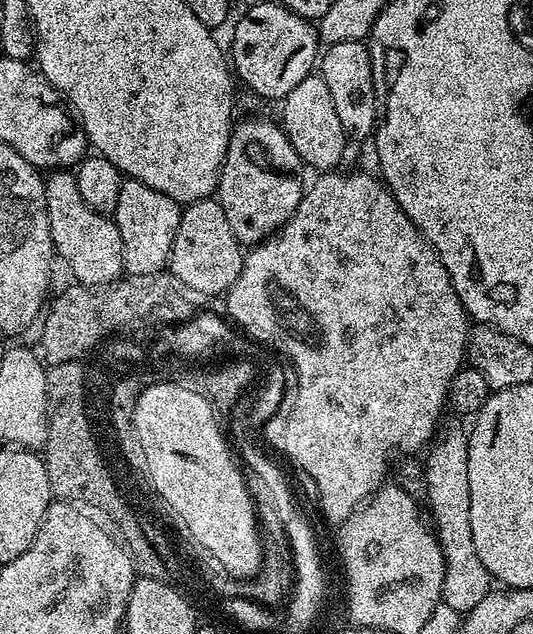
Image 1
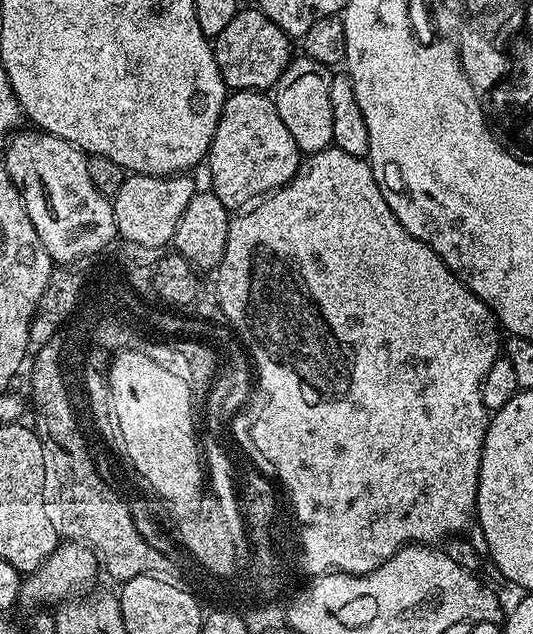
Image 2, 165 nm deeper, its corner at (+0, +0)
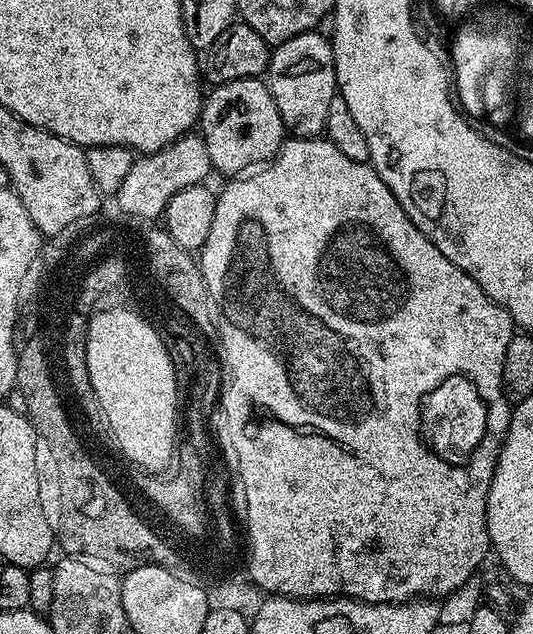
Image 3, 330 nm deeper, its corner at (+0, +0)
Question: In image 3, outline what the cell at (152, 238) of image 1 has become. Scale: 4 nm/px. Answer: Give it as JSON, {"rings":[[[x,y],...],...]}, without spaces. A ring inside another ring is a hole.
{"rings":[[[189,134],[175,140],[170,146],[166,146],[157,152],[150,152],[141,155],[134,162],[134,166],[130,166],[130,174],[126,174],[126,179],[122,181],[122,186],[118,186],[115,197],[120,199],[124,208],[130,212],[138,212],[144,216],[151,216],[159,212],[161,209],[166,209],[166,199],[176,191],[186,190],[187,187],[192,187],[195,184],[203,184],[209,178],[208,175],[213,175],[214,169],[210,162],[210,154],[204,145],[204,138],[199,134]]]}

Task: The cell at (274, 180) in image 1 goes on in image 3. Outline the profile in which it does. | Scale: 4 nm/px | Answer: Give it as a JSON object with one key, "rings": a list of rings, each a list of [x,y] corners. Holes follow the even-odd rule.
{"rings":[[[263,79],[230,80],[215,87],[203,101],[198,132],[204,138],[213,169],[224,178],[236,178],[273,160],[284,144],[286,129]]]}

